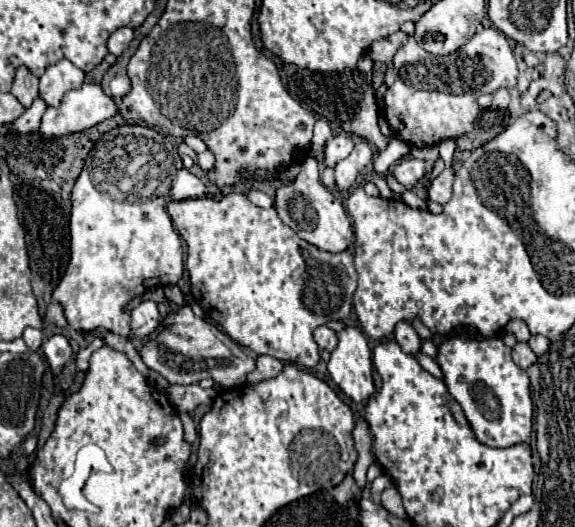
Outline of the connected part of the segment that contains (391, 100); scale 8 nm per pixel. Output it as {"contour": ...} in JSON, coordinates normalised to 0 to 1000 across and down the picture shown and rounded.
{"contour":[[[838,53],[814,83],[776,106],[751,106],[713,68],[685,106],[689,156],[668,178],[668,216],[692,262],[717,277],[748,277],[821,247],[835,205],[824,190],[842,175],[890,167],[901,129],[883,72],[866,53]]]}

